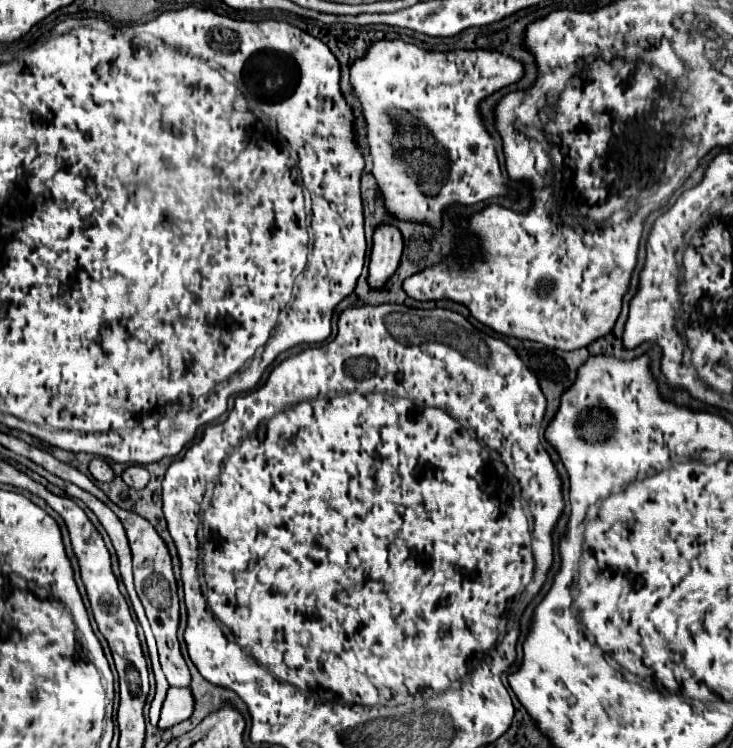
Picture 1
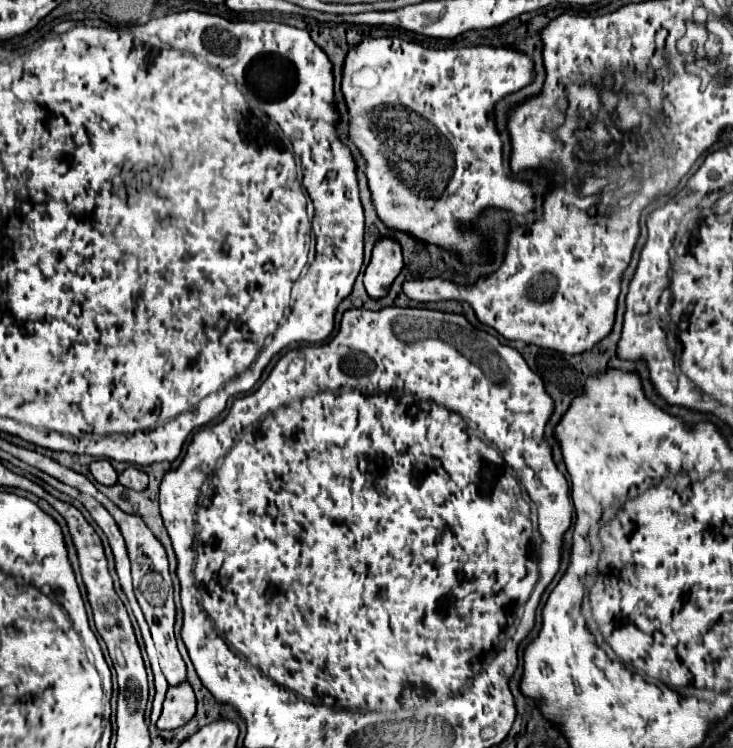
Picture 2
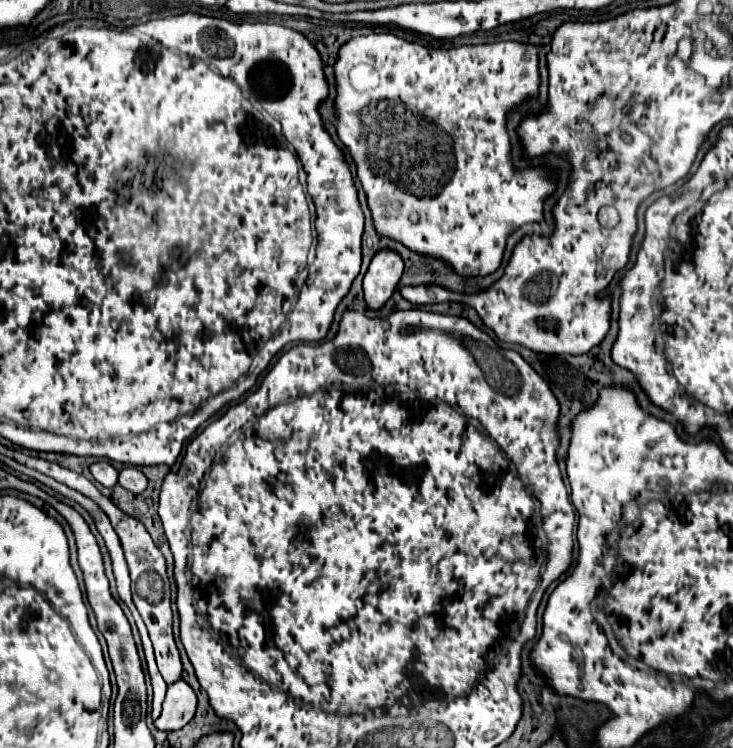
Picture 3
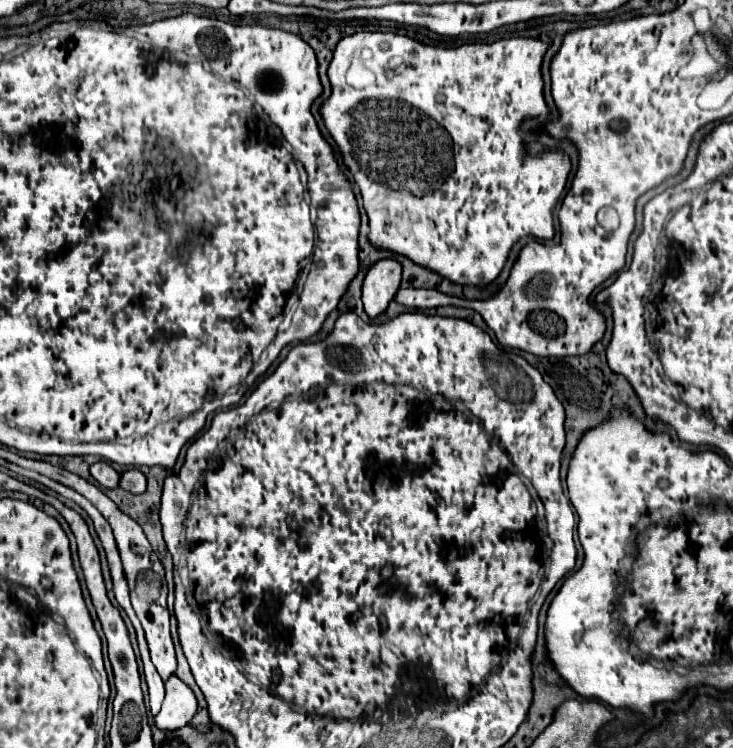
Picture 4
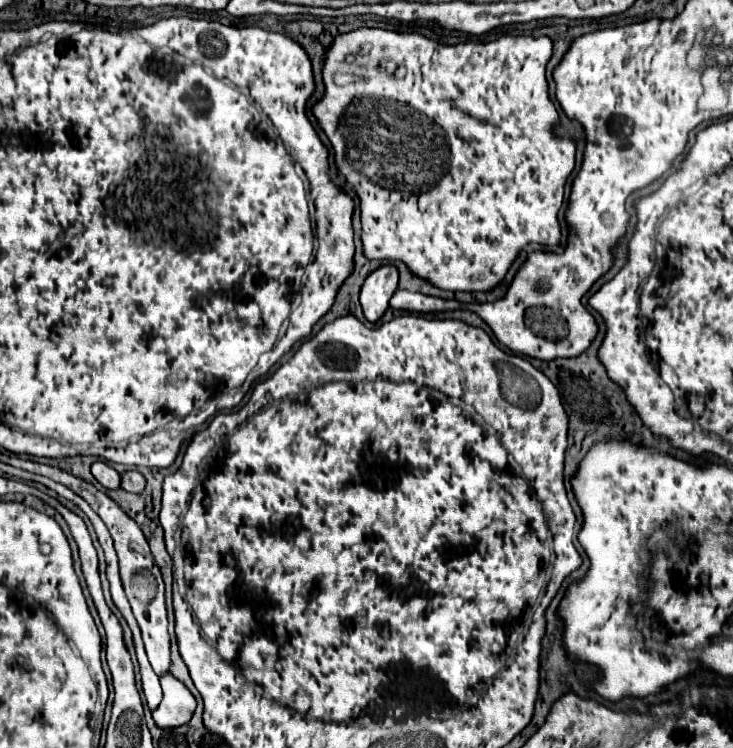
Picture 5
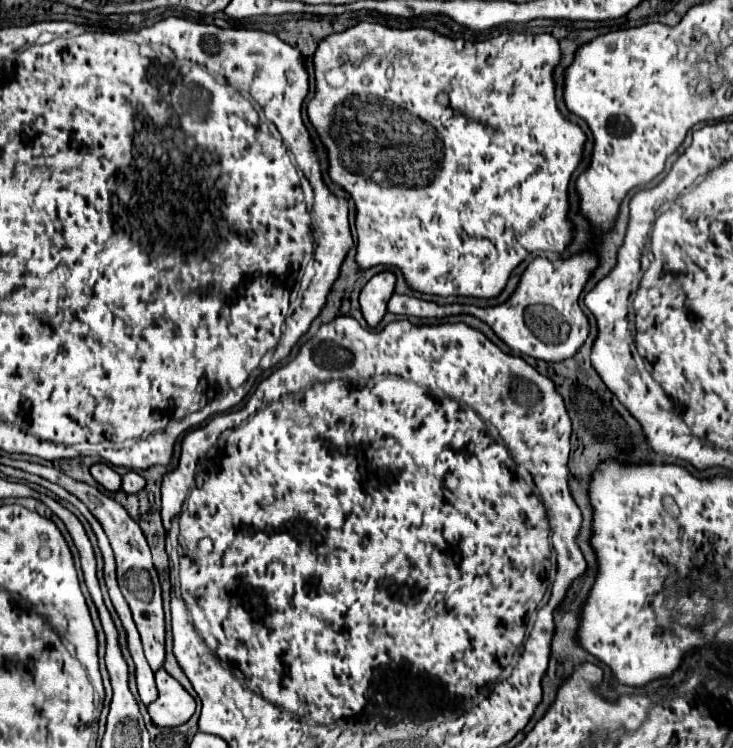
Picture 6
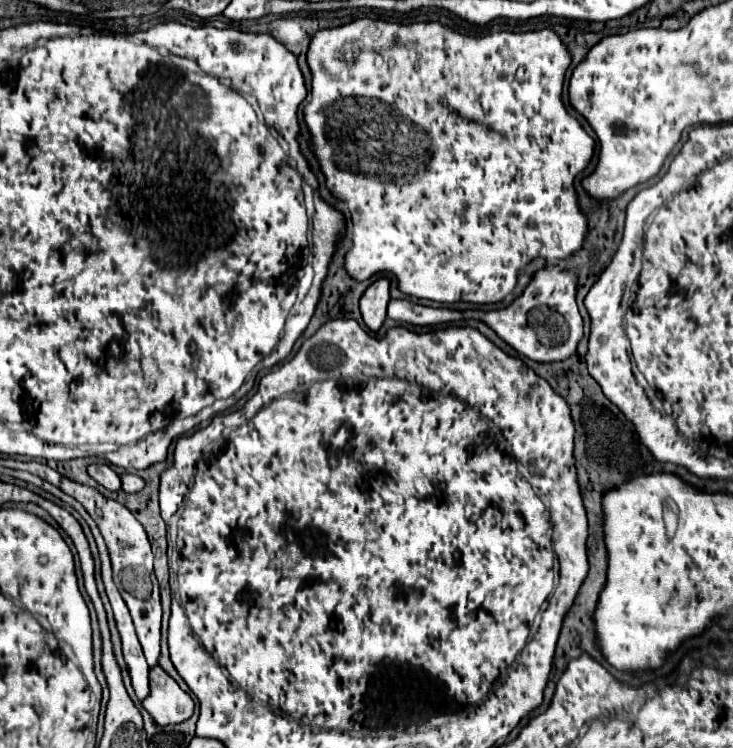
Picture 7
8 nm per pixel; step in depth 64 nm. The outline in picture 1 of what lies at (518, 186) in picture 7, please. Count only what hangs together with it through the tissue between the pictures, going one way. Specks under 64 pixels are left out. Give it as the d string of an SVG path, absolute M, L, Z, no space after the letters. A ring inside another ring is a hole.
M382 40L370 46L370 50L366 52L364 58L356 60L350 68L350 82L352 88L358 96L358 100L362 102L364 114L366 114L366 122L368 122L368 144L372 150L372 160L374 160L374 178L378 182L380 194L386 200L386 208L390 214L394 214L400 220L416 220L416 222L424 222L428 226L440 226L440 214L444 210L444 206L456 202L456 204L476 204L476 202L484 202L488 198L496 198L496 196L510 196L516 198L516 192L510 190L508 186L502 184L502 172L498 166L498 158L496 158L496 146L494 140L488 136L488 132L484 130L482 118L478 114L478 104L482 98L486 98L488 94L504 88L506 84L518 82L524 74L524 68L518 60L508 58L500 52L492 52L492 50L452 50L452 52L426 52L422 48L416 48L412 44L406 44L402 40Z

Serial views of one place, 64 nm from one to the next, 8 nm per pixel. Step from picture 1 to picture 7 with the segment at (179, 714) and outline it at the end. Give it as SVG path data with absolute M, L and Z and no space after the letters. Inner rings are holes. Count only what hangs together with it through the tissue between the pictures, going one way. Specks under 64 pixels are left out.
M160 666L150 670L150 696L142 700L146 712L160 726L180 724L188 720L194 712L194 700L188 692L184 692L172 676L168 676Z

